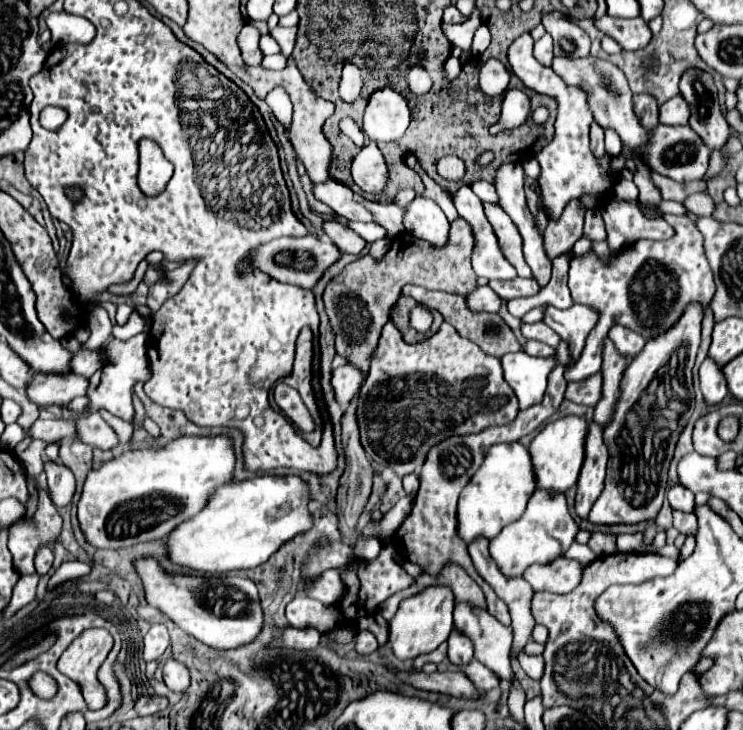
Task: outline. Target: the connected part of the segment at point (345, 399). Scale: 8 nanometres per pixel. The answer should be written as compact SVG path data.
M346 363L332 371L332 385L336 391L336 399L342 407L346 407L356 397L362 387L362 381L366 381L364 373L352 363Z

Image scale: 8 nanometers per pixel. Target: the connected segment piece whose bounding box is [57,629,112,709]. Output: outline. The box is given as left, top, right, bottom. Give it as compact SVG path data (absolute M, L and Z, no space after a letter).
M86 629L72 641L61 655L57 667L80 685L82 697L90 709L100 709L106 703L104 687L96 673L112 649L112 635L106 629Z

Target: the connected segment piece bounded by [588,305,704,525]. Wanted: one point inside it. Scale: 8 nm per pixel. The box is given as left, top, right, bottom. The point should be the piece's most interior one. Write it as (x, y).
(641, 437)

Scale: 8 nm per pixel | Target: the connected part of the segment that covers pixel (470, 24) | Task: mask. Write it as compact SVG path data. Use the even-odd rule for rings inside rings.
M477 7L470 15L470 19L464 23L448 24L442 22L441 24L442 31L450 39L450 43L462 47L462 55L460 55L462 63L466 63L472 57L470 55L470 43L472 43L476 27L481 24L481 13Z

